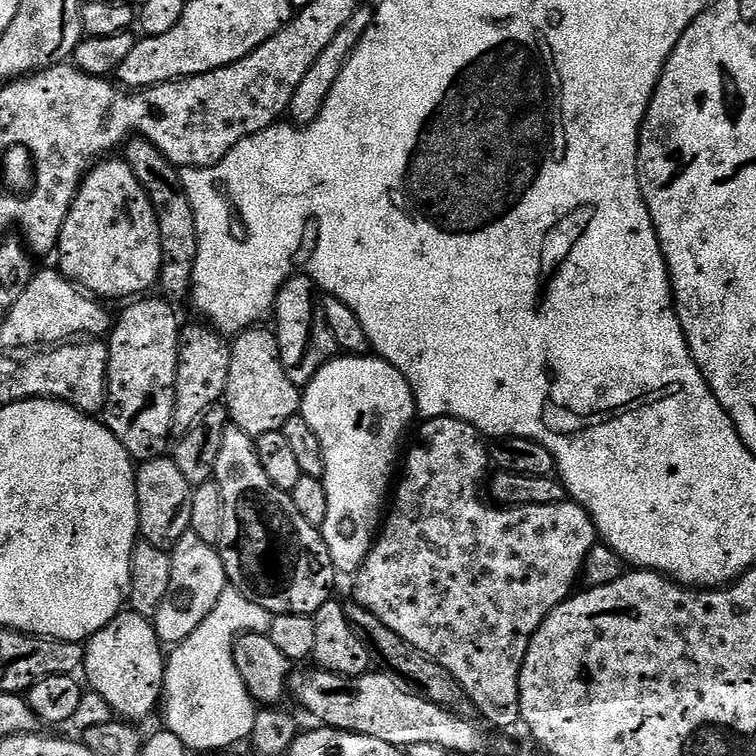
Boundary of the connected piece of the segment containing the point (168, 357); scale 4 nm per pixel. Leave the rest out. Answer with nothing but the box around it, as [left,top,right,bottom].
[102,298,182,462]

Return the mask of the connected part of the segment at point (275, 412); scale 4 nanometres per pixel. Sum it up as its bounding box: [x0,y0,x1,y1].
[222,326,302,438]

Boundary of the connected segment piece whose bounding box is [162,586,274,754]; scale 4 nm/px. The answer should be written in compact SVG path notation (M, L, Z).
M235 586L225 588L222 598L218 598L218 606L212 613L180 644L171 649L164 666L164 694L162 697L162 712L167 731L177 735L185 744L189 753L220 752L223 748L232 748L251 737L256 722L258 705L248 693L242 674L238 674L235 662L234 648L236 639L245 636L247 632L271 633L273 613L267 612L258 602L250 602L250 598Z

